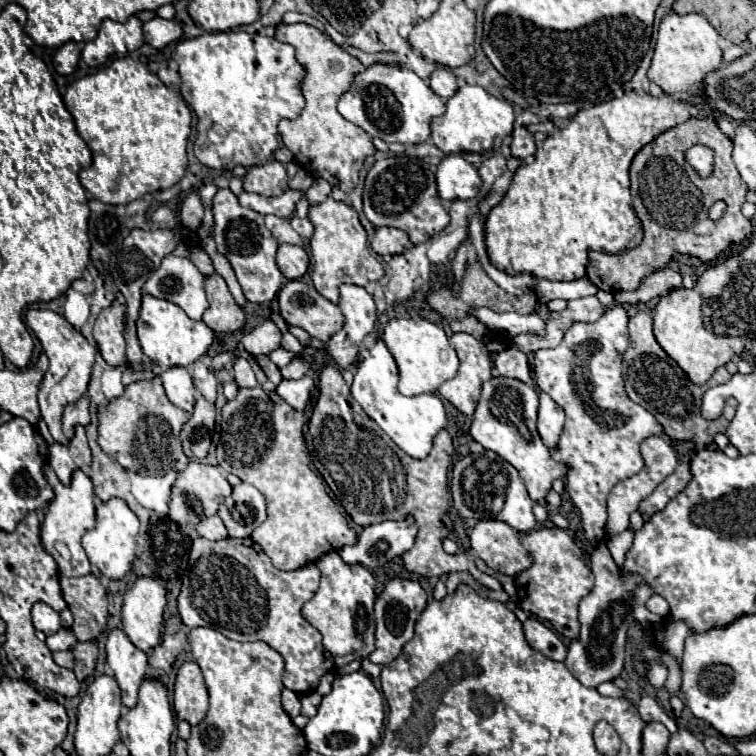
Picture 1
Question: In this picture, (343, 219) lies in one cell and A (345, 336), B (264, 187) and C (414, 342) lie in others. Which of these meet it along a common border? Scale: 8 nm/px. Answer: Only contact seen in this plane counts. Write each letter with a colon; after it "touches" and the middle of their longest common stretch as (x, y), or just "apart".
A: touches (348, 283)
B: apart
C: apart

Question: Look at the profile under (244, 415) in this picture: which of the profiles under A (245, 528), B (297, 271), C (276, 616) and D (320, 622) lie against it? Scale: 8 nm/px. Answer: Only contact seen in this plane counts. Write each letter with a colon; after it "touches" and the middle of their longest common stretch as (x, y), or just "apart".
A: touches (265, 505)
B: apart
C: touches (274, 565)
D: touches (325, 554)

